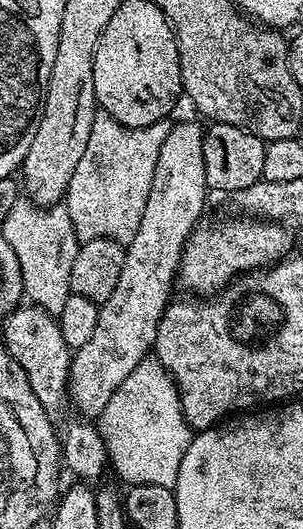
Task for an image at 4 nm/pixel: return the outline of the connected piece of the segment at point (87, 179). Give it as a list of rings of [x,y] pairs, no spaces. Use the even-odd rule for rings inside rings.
[[[99,111],[93,119],[93,131],[89,131],[89,143],[65,198],[65,206],[73,221],[73,229],[80,242],[93,239],[113,239],[127,246],[141,227],[141,215],[145,215],[145,199],[149,199],[149,187],[153,183],[153,170],[161,145],[172,127],[170,120],[158,121],[149,127],[125,127],[113,115]]]

